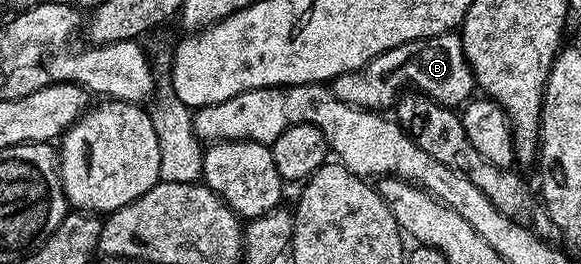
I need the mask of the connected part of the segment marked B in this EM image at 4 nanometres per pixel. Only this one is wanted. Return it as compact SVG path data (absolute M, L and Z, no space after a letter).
M445 31L443 35L396 45L360 69L340 73L332 80L332 90L337 99L363 111L379 113L385 112L385 107L393 108L407 89L417 89L437 103L445 103L452 108L465 104L475 94L474 74L466 60L461 34Z

